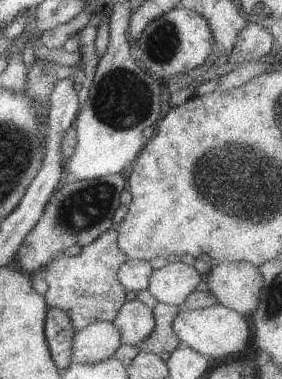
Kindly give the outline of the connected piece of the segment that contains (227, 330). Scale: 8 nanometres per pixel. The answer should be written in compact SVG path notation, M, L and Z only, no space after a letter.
M220 304L201 309L178 311L171 322L172 330L180 344L194 349L207 358L232 358L244 350L248 338L246 319L236 311Z

